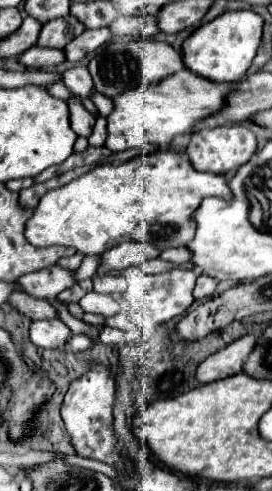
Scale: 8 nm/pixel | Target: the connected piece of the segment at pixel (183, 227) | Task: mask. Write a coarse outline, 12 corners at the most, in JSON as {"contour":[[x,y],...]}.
{"contour":[[158,150],[44,194],[38,248],[102,254],[194,238],[224,174]]}

